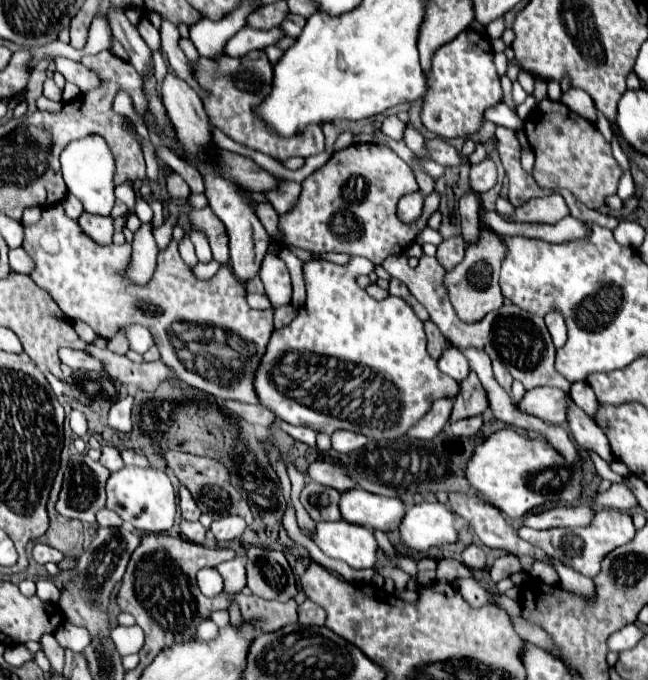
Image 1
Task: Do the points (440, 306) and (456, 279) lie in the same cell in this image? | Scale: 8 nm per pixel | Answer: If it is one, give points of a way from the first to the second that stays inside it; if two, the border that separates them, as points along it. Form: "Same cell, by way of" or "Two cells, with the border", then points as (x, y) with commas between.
Two cells, with the border (447, 272), (444, 285), (448, 290), (449, 300), (452, 302), (452, 307), (456, 310), (457, 316), (466, 323), (478, 321)

